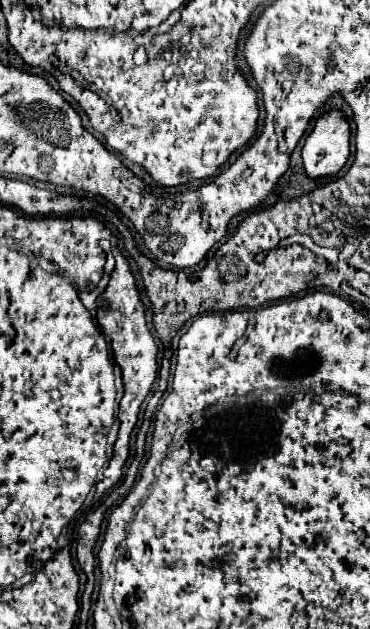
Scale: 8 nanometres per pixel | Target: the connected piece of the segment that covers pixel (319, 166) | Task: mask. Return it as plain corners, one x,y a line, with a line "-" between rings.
338,108
324,112
302,148
304,170
310,178
324,178
336,174
348,160
350,124
346,114

